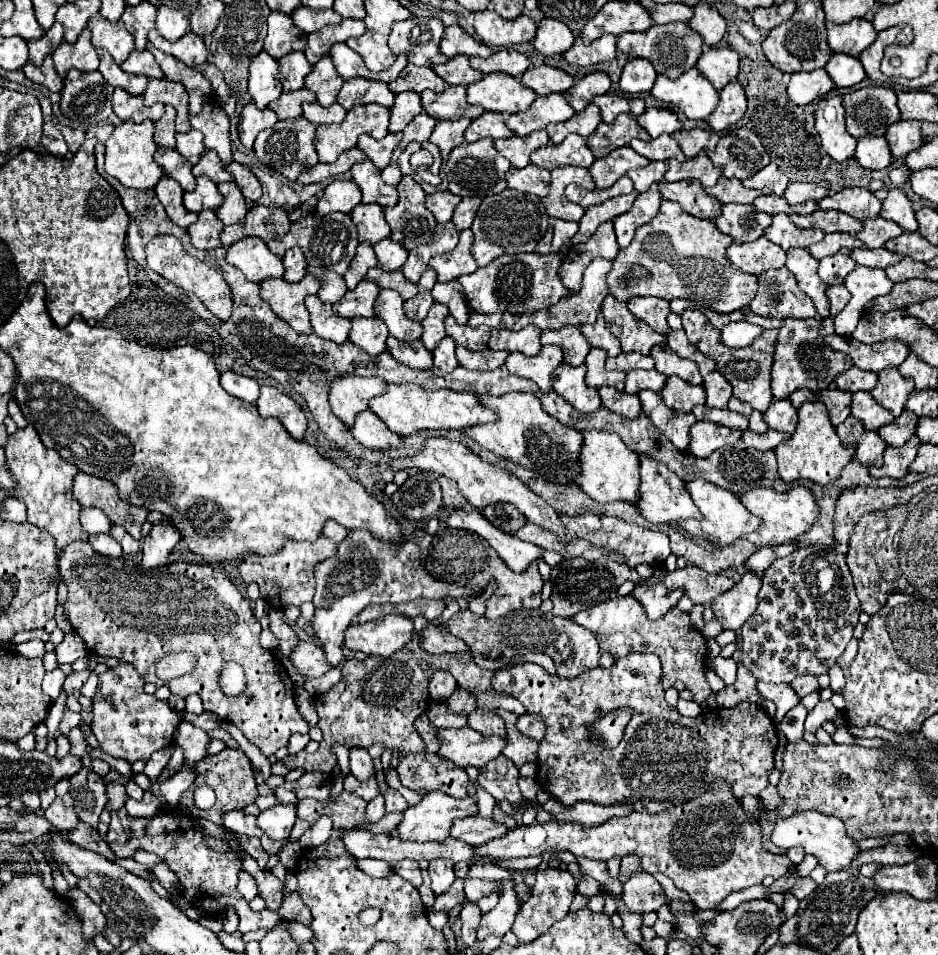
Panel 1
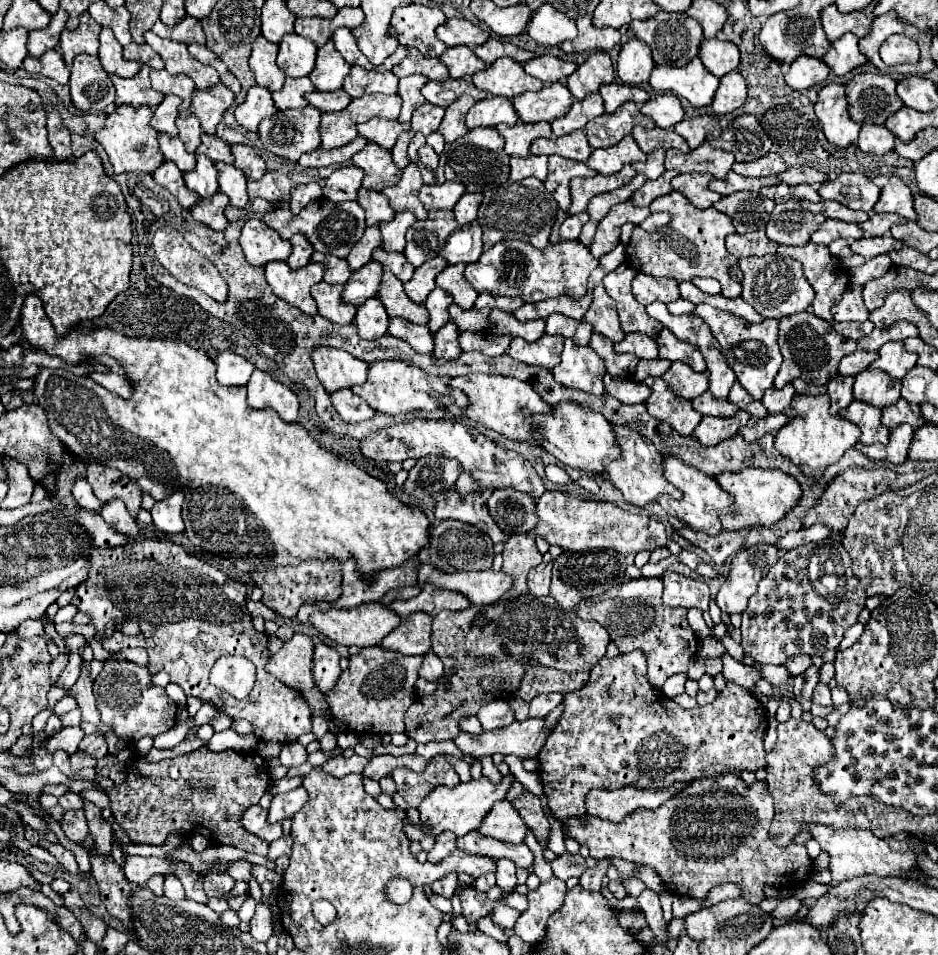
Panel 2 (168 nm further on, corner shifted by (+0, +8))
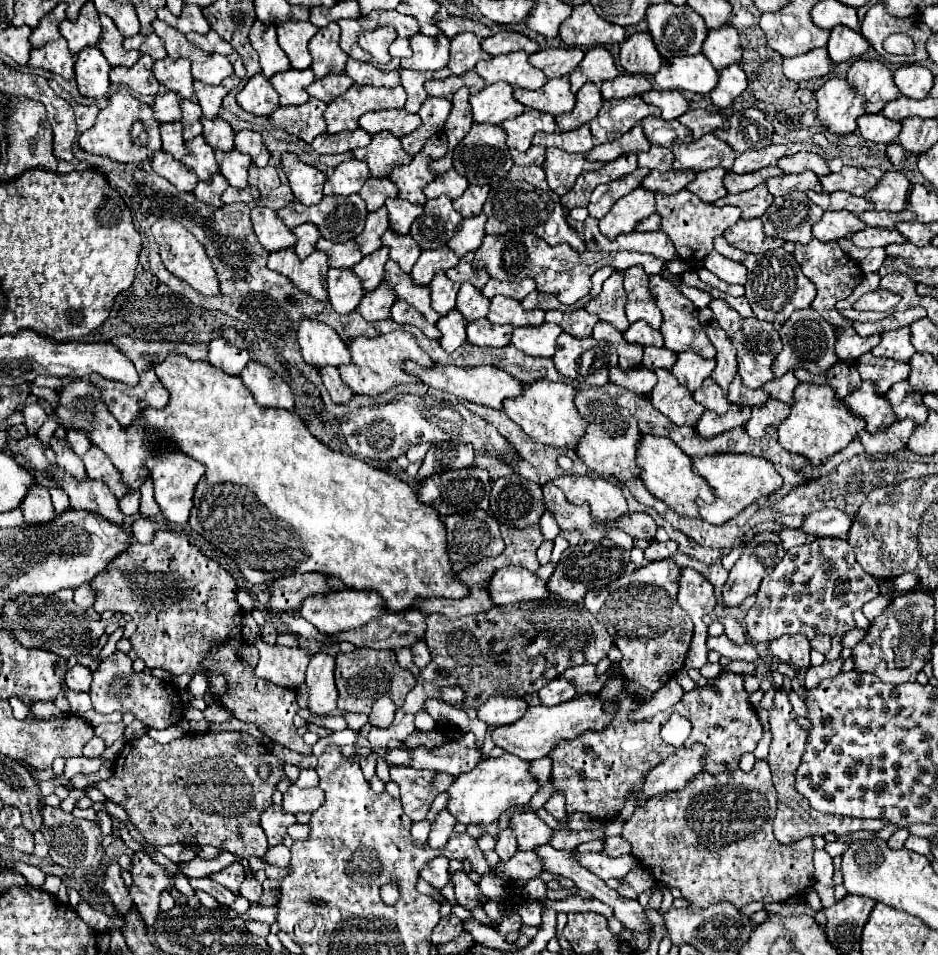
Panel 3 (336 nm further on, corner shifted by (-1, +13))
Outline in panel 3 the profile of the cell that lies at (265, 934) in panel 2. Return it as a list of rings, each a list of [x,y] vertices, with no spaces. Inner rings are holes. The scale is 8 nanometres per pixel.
[[[246,877],[244,883],[242,883],[242,887],[240,887],[240,895],[246,897],[246,899],[250,899],[252,905],[256,905],[258,897],[262,895],[262,883],[258,883],[254,877]]]

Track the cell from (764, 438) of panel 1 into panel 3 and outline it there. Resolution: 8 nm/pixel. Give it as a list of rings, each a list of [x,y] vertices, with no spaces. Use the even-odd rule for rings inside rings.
[[[768,399],[760,407],[752,407],[752,417],[746,423],[746,431],[750,437],[758,439],[764,435],[764,429],[768,425],[780,425],[790,415],[790,405],[780,403],[778,399]]]

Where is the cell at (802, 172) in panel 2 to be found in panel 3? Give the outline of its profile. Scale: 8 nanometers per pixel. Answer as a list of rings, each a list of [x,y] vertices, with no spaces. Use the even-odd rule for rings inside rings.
[[[794,153],[794,155],[786,155],[786,157],[782,157],[782,159],[778,161],[778,167],[780,167],[784,173],[812,171],[812,173],[816,173],[818,177],[830,173],[828,163],[826,163],[820,155],[814,155],[814,153]]]

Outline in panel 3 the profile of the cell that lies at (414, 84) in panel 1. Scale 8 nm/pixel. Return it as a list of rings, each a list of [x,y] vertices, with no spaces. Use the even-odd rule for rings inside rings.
[[[418,33],[410,37],[410,45],[414,55],[410,59],[402,59],[402,67],[412,71],[436,71],[446,67],[450,53],[450,39],[446,35],[426,37]]]

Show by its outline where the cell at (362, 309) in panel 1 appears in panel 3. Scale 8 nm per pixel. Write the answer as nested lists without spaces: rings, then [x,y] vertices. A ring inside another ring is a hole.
[[[380,247],[374,255],[366,255],[358,265],[354,265],[352,271],[360,277],[364,291],[372,291],[382,283],[386,261],[388,261],[388,247]]]

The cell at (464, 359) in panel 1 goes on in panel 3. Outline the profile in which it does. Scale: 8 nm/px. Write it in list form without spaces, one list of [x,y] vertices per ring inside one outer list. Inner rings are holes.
[[[478,319],[468,323],[468,341],[478,347],[504,347],[510,343],[512,327],[510,325],[494,325],[488,319]]]

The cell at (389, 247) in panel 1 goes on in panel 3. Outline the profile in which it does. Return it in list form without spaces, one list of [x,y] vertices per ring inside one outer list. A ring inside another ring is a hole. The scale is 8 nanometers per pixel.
[[[390,197],[390,201],[386,201],[386,207],[390,213],[390,227],[396,233],[408,233],[412,221],[418,215],[422,215],[422,209],[424,209],[424,205],[416,205],[416,203],[404,201],[400,197],[394,197],[394,199]]]

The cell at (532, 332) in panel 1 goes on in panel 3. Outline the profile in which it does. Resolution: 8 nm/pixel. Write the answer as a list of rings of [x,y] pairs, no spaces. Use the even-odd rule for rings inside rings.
[[[502,295],[492,297],[490,311],[488,311],[488,321],[496,325],[514,325],[514,327],[536,327],[544,323],[544,311],[534,309],[534,311],[524,311],[520,307],[520,301],[508,299]]]

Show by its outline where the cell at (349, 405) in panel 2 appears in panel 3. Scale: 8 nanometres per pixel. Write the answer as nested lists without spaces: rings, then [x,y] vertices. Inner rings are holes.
[[[320,367],[320,377],[322,377],[322,383],[324,387],[328,389],[330,397],[334,403],[346,403],[350,397],[352,397],[352,389],[342,383],[342,379],[338,377],[338,369],[336,367]]]

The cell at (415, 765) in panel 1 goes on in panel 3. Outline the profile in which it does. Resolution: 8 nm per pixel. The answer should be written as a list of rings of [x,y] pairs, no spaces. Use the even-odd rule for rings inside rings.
[[[390,765],[390,779],[400,787],[400,801],[404,813],[412,821],[424,821],[434,797],[452,785],[448,773],[436,773],[428,769],[412,769],[402,765]]]

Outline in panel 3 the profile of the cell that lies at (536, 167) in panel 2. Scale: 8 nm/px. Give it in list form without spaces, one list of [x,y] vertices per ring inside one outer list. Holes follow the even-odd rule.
[[[532,145],[524,153],[514,151],[514,149],[510,149],[510,153],[516,165],[542,165],[546,159],[546,147],[538,147],[538,145]]]

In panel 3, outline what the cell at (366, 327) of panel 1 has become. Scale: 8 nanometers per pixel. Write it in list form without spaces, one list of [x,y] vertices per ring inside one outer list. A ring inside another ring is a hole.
[[[382,281],[374,291],[366,291],[360,305],[358,305],[358,313],[366,319],[366,321],[382,321],[390,317],[390,307],[396,301],[396,293],[394,289]]]

